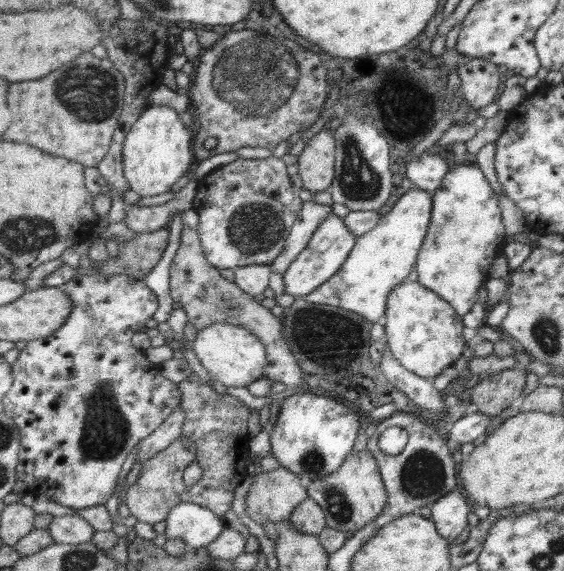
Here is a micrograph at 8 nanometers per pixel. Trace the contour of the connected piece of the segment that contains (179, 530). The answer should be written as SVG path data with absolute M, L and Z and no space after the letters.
M182 502L175 506L165 520L167 527L165 536L171 538L185 539L189 549L207 547L227 527L221 515L211 510L192 504Z

